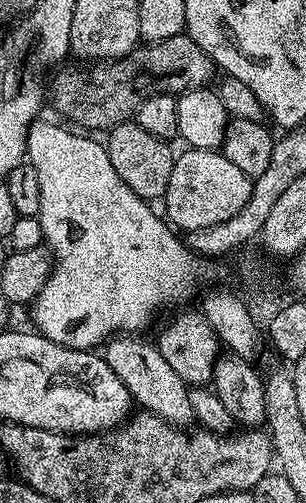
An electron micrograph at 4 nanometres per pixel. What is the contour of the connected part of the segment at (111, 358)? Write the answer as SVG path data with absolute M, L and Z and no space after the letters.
M115 335L106 342L101 356L113 367L113 375L125 383L134 404L148 413L158 413L175 427L187 427L195 421L193 403L189 403L188 385L179 378L177 371L165 363L158 344L142 341L139 335Z

